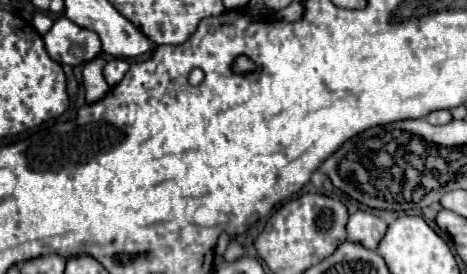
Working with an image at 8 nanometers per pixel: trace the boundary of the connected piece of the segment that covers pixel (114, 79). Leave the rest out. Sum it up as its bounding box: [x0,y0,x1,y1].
[106,58,128,86]

